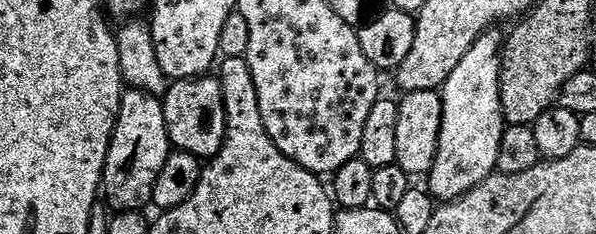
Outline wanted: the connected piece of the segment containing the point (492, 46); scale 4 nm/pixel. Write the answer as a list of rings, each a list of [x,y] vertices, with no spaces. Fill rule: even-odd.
[[[496,26],[481,33],[442,85],[443,129],[439,135],[435,166],[429,173],[430,187],[440,201],[451,202],[462,197],[496,171],[495,163],[505,127],[501,103],[501,57],[505,32],[501,29]]]

